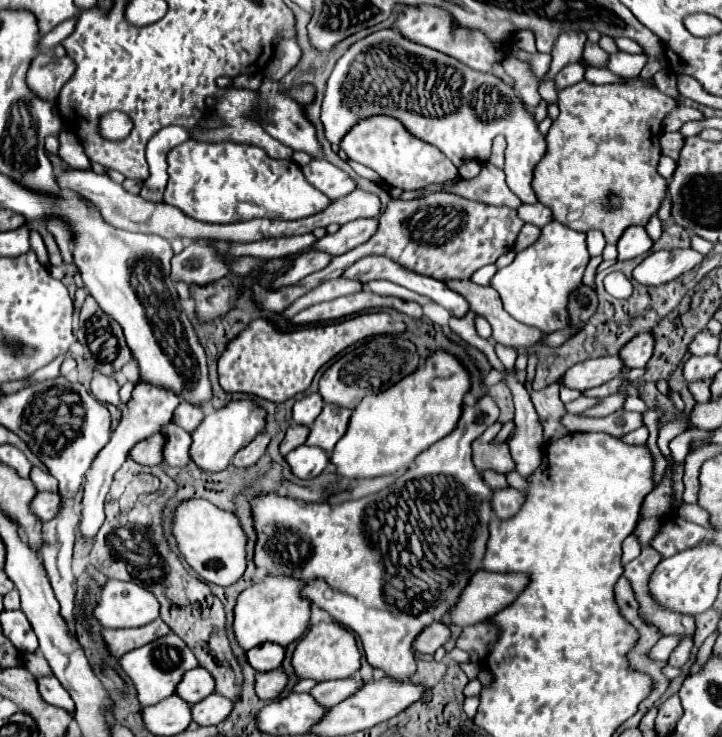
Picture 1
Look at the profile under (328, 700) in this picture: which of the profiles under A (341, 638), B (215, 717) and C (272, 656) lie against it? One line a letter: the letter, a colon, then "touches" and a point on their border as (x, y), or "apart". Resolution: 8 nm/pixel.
A: touches (336, 678)
B: apart
C: apart

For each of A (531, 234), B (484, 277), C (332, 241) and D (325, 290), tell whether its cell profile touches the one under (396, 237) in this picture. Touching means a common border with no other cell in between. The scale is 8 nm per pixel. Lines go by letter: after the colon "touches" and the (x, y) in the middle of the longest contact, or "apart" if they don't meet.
A: touches (517, 235)
B: touches (480, 268)
C: touches (360, 244)
D: touches (311, 290)

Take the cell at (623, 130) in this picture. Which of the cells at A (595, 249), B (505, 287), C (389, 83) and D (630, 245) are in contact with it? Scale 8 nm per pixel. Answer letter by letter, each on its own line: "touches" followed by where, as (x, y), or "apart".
A: touches (600, 231)
B: touches (569, 226)
C: touches (533, 169)
D: touches (628, 228)

